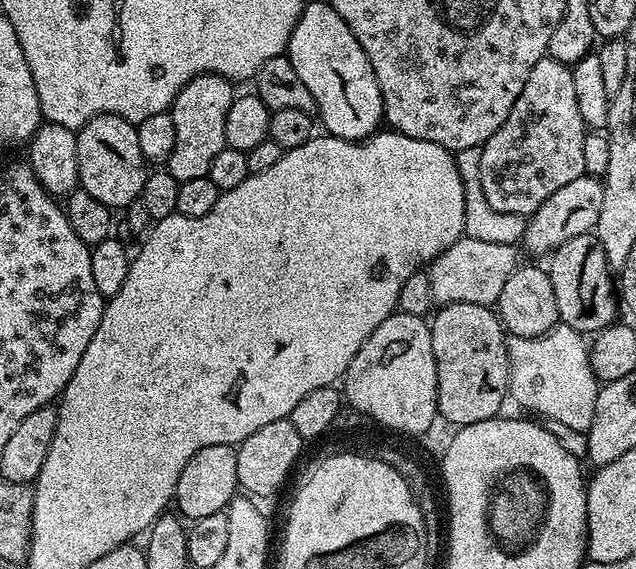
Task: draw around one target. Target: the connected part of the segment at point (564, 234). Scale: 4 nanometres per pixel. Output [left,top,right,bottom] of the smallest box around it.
[523,175,605,254]

